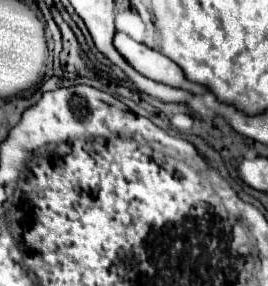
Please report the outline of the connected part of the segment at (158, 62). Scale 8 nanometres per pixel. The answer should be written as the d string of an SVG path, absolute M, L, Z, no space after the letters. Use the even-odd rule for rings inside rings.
M116 32L114 36L114 48L118 48L118 52L122 52L122 58L126 58L126 62L138 70L142 76L174 86L174 88L182 88L186 92L192 94L206 94L208 90L204 86L198 86L190 80L186 80L186 76L182 74L182 70L170 62L170 58L162 56L160 52L134 42L128 34L124 32Z

